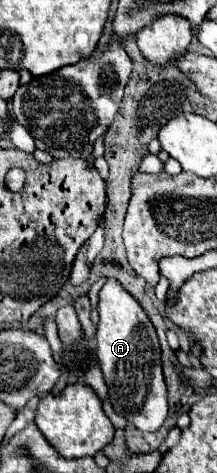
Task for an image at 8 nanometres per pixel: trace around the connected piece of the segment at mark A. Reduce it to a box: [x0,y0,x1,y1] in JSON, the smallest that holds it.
[97,279,167,431]

